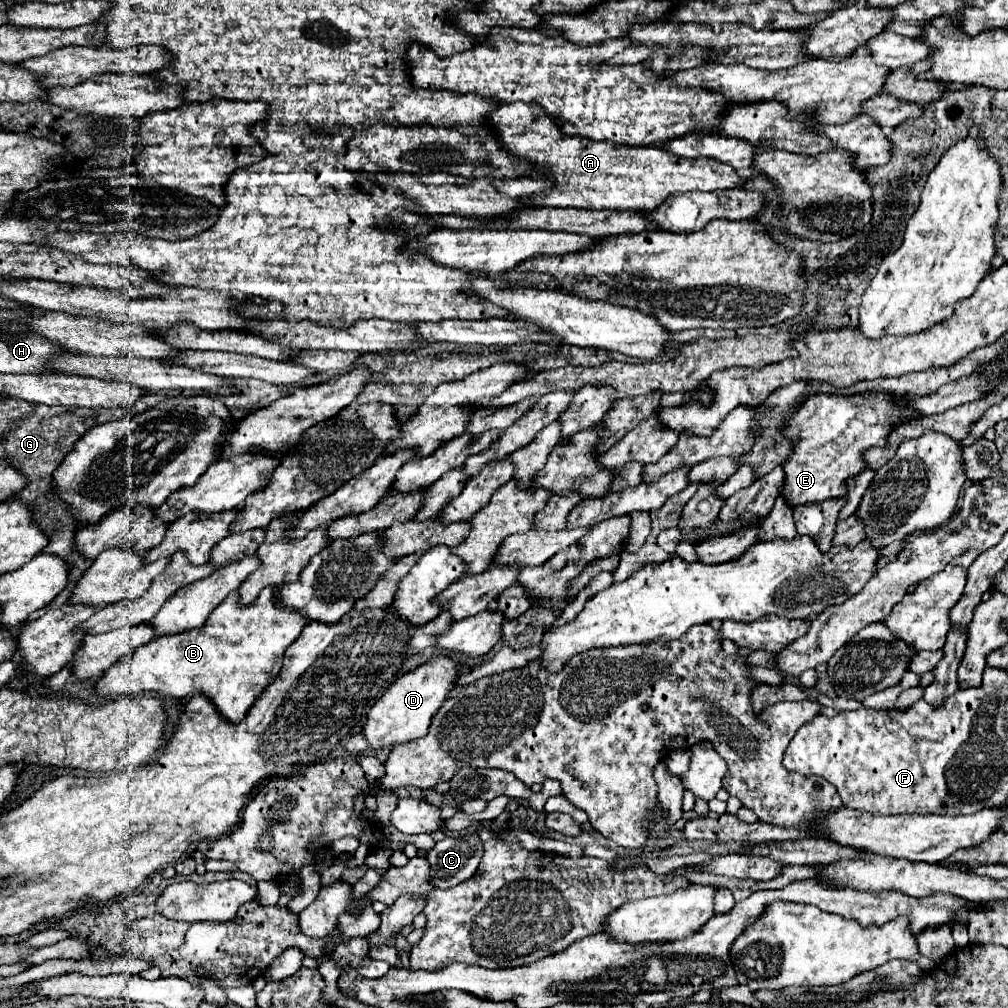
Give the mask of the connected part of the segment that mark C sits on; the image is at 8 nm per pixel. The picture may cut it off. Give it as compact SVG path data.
M478 834L466 838L444 838L426 854L430 862L430 884L436 888L452 888L466 882L476 872L484 848Z

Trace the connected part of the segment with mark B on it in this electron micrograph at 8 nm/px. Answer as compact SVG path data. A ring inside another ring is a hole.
M272 588L262 590L260 596L246 606L238 606L238 594L232 592L222 604L218 604L214 608L214 612L208 616L204 628L188 630L182 634L166 636L166 638L156 638L156 640L140 646L134 654L120 658L116 664L104 672L102 678L98 678L96 692L102 698L136 696L140 692L158 692L164 698L186 700L192 696L192 690L196 690L202 696L210 698L210 702L224 716L224 720L238 724L244 720L250 706L258 698L258 694L274 680L274 674L278 674L278 670L282 668L286 648L298 638L298 634L302 632L304 626L306 626L306 620L300 614L280 612L280 608L276 608L272 604Z

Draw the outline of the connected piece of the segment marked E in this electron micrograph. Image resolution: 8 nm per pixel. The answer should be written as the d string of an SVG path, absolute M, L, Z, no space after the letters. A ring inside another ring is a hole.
M854 394L854 396L810 396L792 414L784 428L784 438L794 440L792 456L782 464L784 486L780 496L788 506L804 502L822 502L846 496L846 478L866 468L862 452L872 446L884 446L892 426L912 414L906 404L896 404L888 394Z

